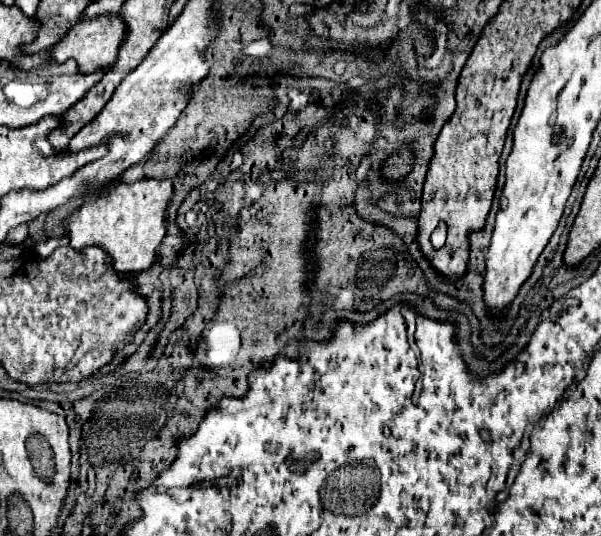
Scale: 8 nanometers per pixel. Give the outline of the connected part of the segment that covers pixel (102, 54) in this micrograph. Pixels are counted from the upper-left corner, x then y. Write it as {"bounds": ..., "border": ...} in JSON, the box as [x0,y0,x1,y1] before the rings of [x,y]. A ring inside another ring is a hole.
{"bounds":[47,16,123,76],"border":[[[97,16],[93,20],[79,20],[57,44],[53,44],[47,50],[47,58],[51,62],[65,62],[65,60],[73,58],[77,62],[79,74],[87,76],[93,72],[101,72],[103,68],[107,68],[109,64],[115,62],[121,40],[123,40],[123,22],[117,16],[115,18]]]}

